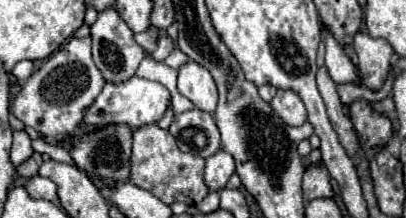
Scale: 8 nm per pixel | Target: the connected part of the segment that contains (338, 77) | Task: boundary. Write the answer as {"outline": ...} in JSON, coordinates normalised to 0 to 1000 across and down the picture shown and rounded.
{"outline":[[[796,115],[791,133],[800,206],[805,206],[805,261],[800,261],[800,298],[810,317],[810,344],[825,381],[869,381],[879,353],[879,317],[869,307],[869,289],[860,280],[860,261],[850,252],[845,216],[825,188],[825,170],[810,151],[810,133]]]}

